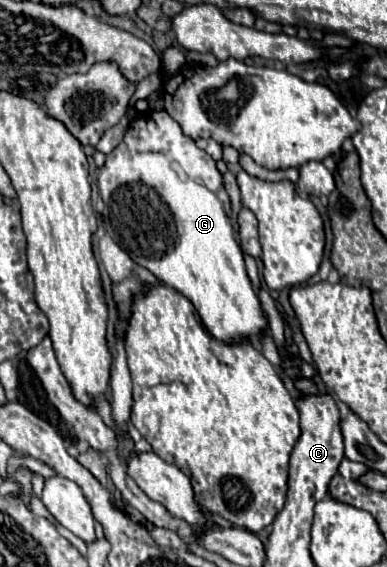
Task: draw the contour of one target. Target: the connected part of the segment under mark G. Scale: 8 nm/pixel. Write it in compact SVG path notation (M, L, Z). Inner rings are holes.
M149 111L145 117L137 117L137 121L129 125L129 129L127 129L123 141L113 149L113 153L107 155L105 165L99 169L99 193L101 193L101 199L103 199L103 203L105 203L105 217L109 219L111 227L113 227L113 231L115 231L115 235L117 235L117 237L115 237L117 243L129 253L129 257L131 257L137 265L149 269L149 271L151 271L161 283L165 283L167 287L173 287L173 289L177 289L179 293L183 293L183 295L195 305L197 313L201 315L201 321L205 323L205 327L209 329L209 333L211 333L217 341L249 341L251 337L257 337L257 335L261 335L263 331L269 329L269 319L267 319L267 315L265 315L265 311L263 311L263 307L261 307L261 301L259 301L259 297L255 295L253 285L251 285L251 281L249 281L249 277L247 277L245 263L243 263L243 253L241 253L241 247L239 247L237 241L235 241L233 227L231 227L231 223L229 223L229 217L227 217L227 213L225 213L225 209L223 209L223 205L221 205L221 201L215 197L215 195L227 195L227 193L225 193L225 187L223 187L223 177L221 177L221 173L217 171L215 161L213 161L205 151L197 149L197 145L193 143L193 139L185 137L183 131L181 131L181 127L179 127L179 123L173 121L165 111ZM173 159L183 167L183 171L185 171L187 175L199 179L201 183L195 181L195 179L189 179L189 177L187 177L187 179L181 179L181 177L173 171L173 167L171 167Z

